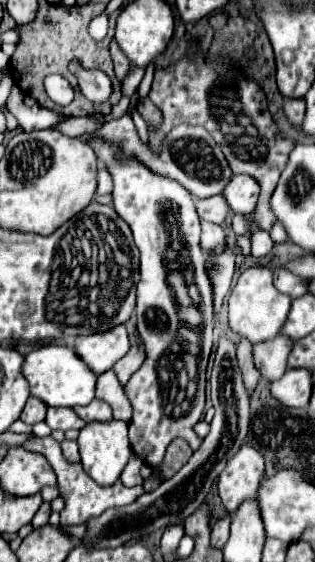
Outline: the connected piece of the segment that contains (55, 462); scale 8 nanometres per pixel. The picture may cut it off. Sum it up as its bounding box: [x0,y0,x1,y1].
[23,437,143,527]

